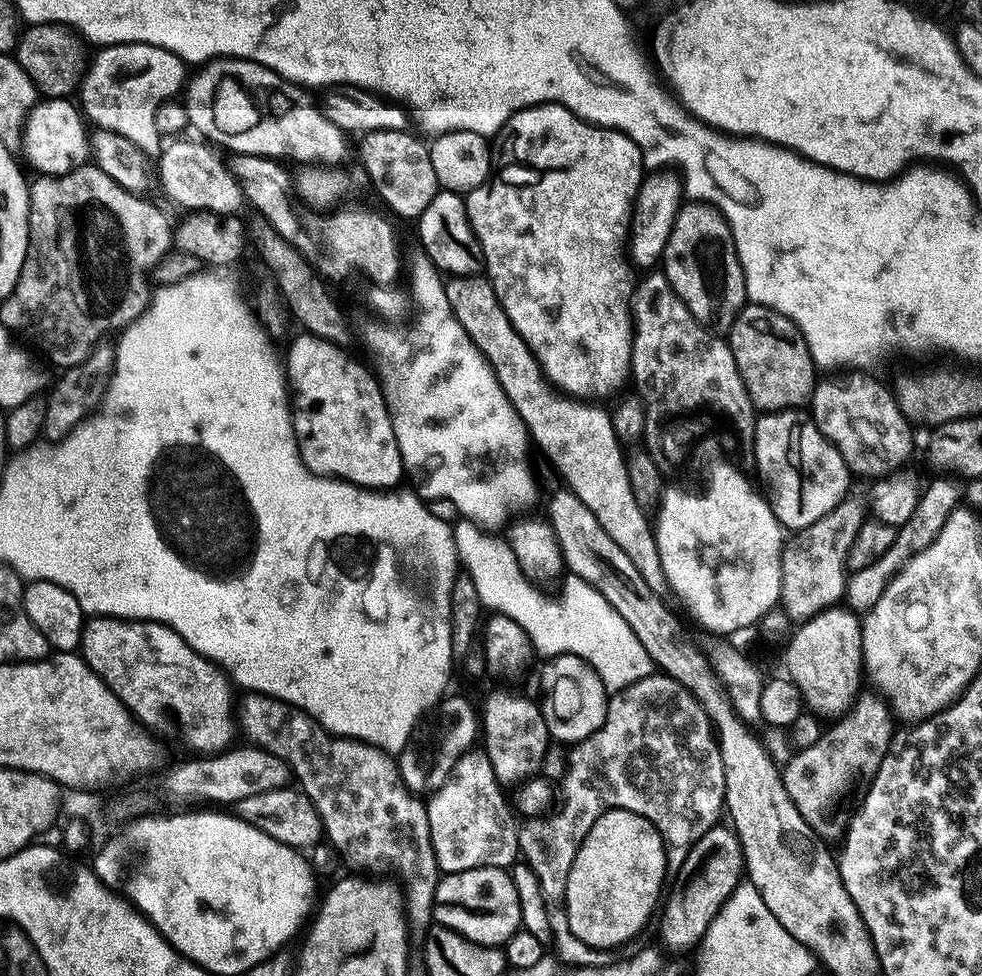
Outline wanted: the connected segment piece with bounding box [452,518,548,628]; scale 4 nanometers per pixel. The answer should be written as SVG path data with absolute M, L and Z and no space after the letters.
M459 519L453 525L455 546L459 561L466 574L474 582L481 605L496 614L509 617L527 628L534 622L534 618L544 618L548 606L539 592L520 572L511 549L499 546L498 539L475 525L472 520Z

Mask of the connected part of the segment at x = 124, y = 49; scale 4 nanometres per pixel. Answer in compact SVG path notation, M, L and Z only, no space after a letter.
M109 44L99 52L94 68L85 73L78 89L78 104L83 113L124 142L131 138L132 131L155 133L154 114L158 106L185 87L185 61L169 48L153 44Z

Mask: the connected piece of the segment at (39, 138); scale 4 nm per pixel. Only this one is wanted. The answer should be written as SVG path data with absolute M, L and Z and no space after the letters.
M48 98L43 102L37 103L23 121L22 149L28 155L29 162L38 171L45 172L45 177L64 176L74 166L83 165L89 159L88 138L80 122L82 116L71 99Z

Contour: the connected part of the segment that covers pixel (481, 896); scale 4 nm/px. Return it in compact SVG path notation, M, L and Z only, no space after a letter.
M475 868L441 875L436 882L432 920L479 944L507 945L522 928L518 890L503 868Z

